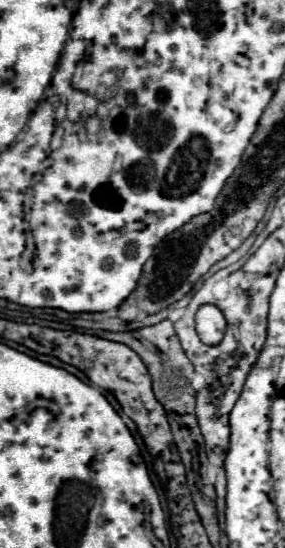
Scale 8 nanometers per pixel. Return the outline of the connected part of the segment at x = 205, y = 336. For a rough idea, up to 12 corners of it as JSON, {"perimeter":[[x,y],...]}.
{"perimeter":[[215,305],[199,307],[197,333],[205,345],[219,345],[227,321]]}

